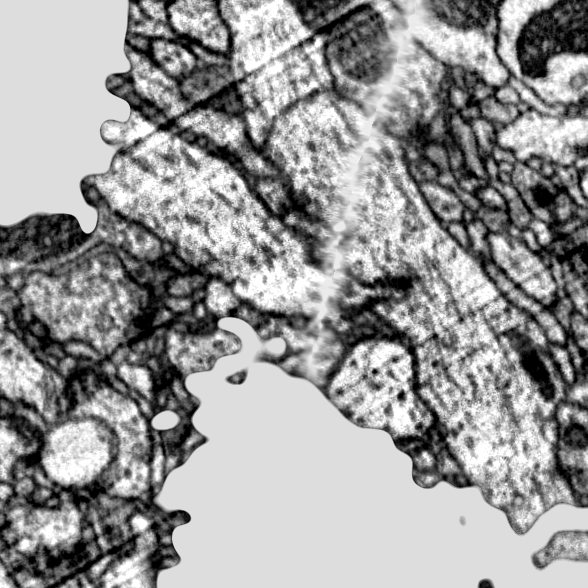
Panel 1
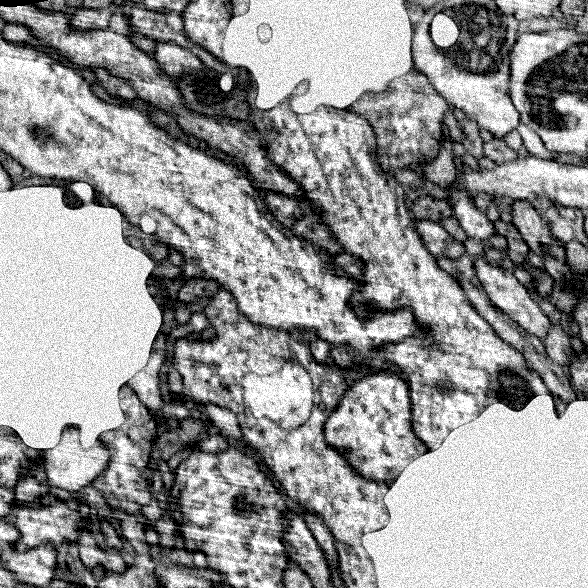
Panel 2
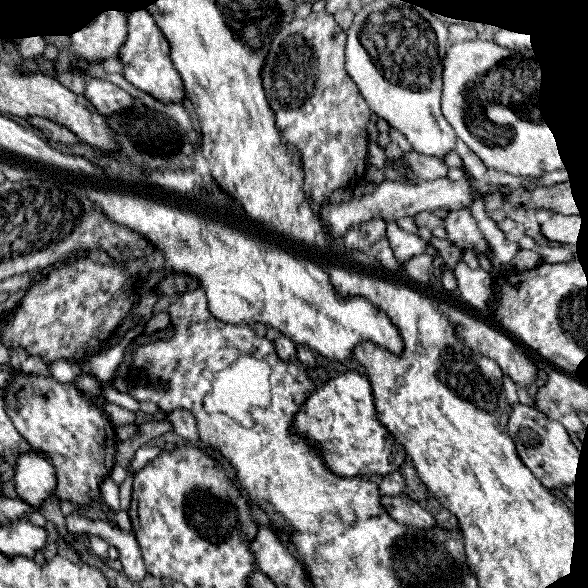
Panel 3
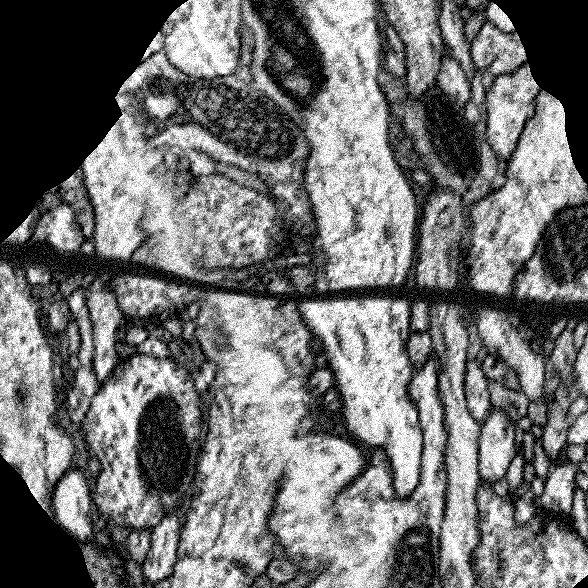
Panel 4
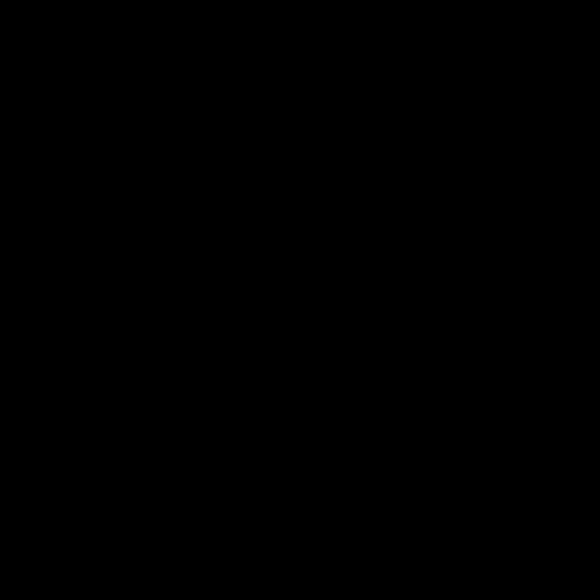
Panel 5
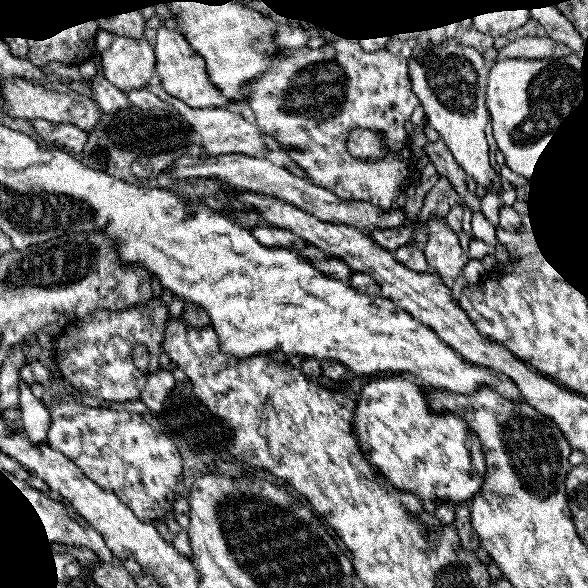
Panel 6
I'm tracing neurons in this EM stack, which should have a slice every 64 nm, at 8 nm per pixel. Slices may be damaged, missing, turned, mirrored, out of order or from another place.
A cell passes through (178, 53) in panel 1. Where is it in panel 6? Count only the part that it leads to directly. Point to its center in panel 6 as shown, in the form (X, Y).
(111, 99)

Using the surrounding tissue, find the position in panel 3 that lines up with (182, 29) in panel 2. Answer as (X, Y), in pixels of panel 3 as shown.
(116, 72)

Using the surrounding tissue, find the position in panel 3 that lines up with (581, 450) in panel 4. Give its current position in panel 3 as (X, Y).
(486, 205)

